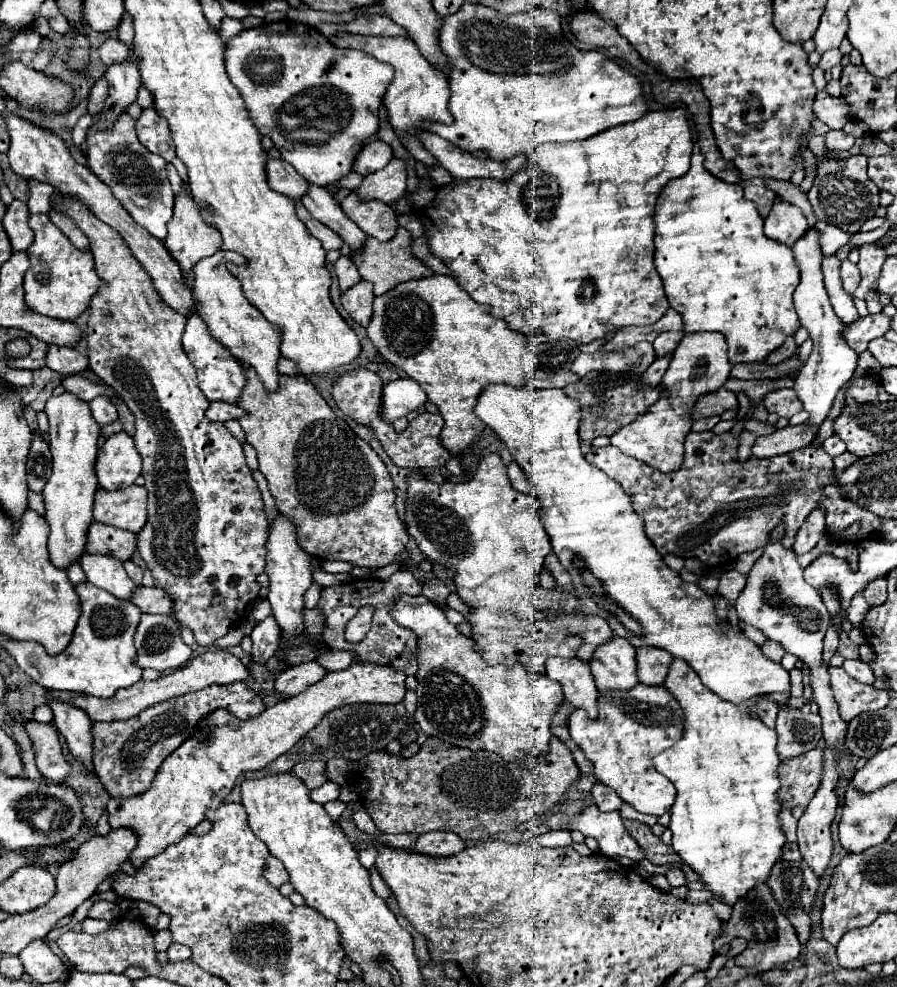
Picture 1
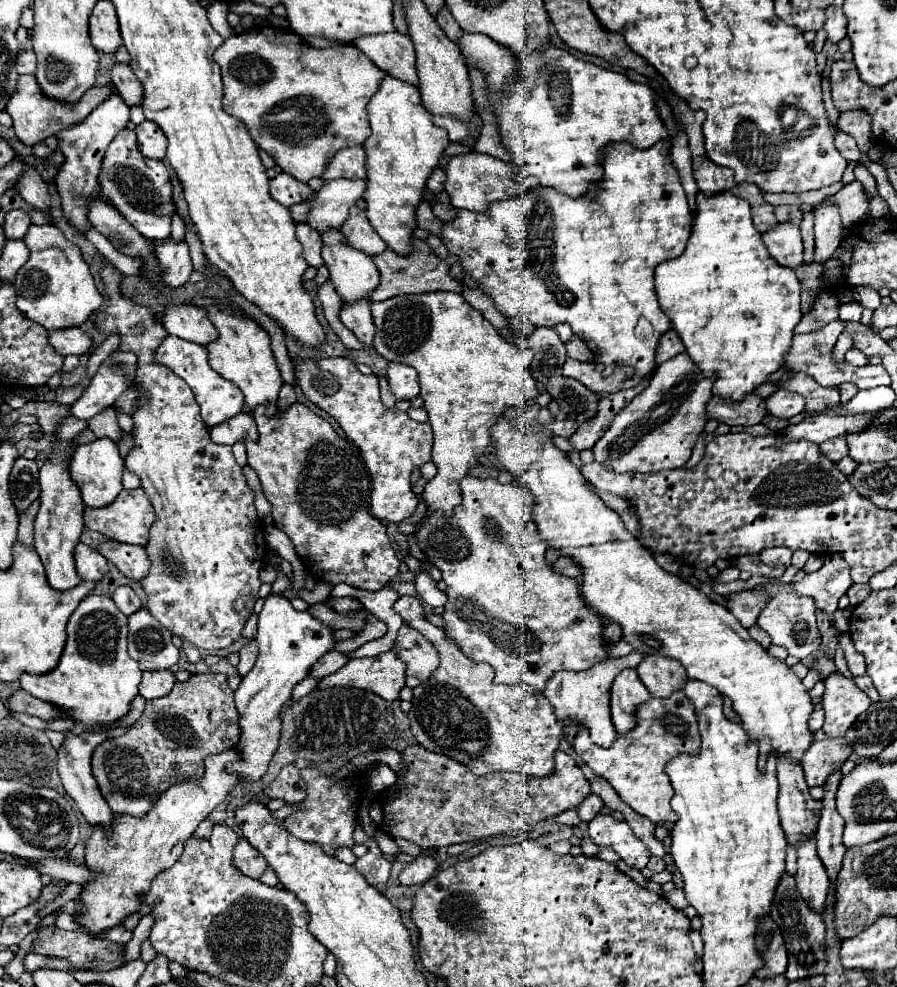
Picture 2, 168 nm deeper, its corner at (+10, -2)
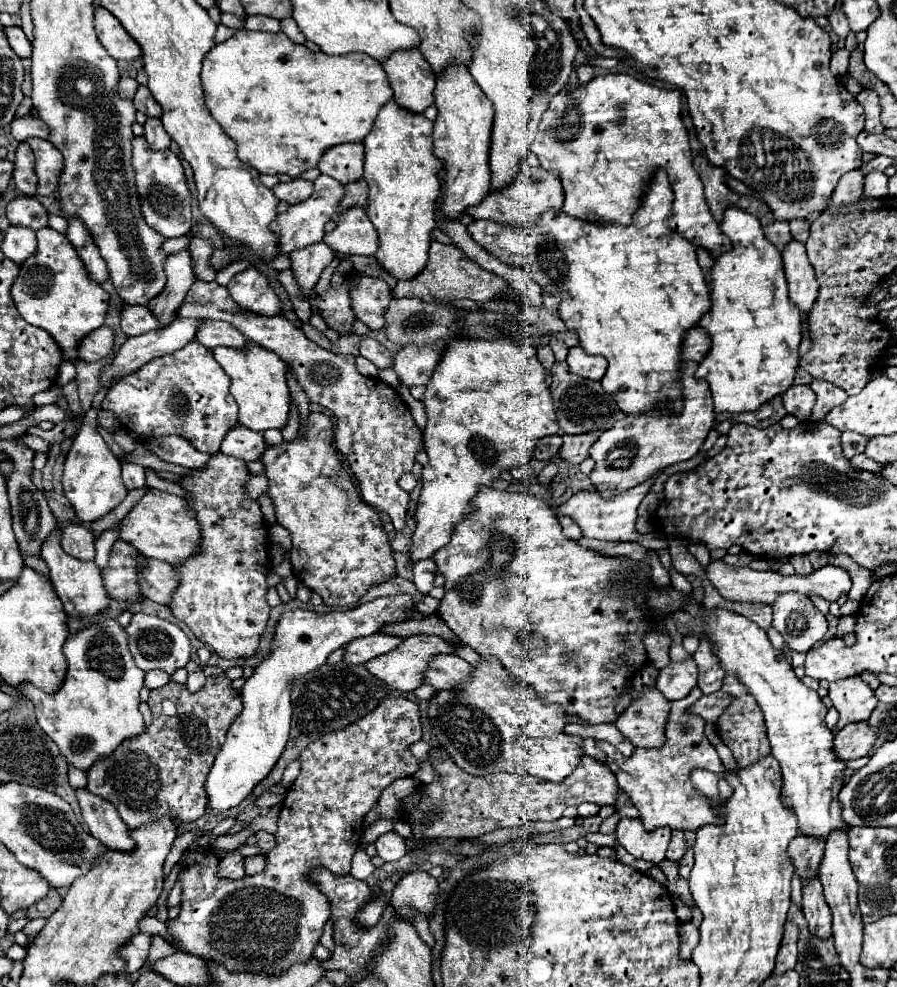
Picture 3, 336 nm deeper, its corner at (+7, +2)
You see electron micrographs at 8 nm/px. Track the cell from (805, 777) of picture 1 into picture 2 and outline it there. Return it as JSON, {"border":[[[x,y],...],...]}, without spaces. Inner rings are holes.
{"border":[[[846,737],[816,741],[802,761],[804,777],[808,787],[822,785],[834,771],[838,771],[844,761],[854,753],[854,745]]]}

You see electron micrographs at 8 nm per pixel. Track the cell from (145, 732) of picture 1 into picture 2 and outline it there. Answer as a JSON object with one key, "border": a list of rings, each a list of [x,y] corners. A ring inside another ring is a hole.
{"border":[[[192,675],[188,681],[176,683],[168,695],[146,701],[142,717],[132,725],[132,729],[126,735],[118,739],[106,739],[102,745],[98,745],[92,755],[92,775],[96,777],[104,799],[116,815],[144,817],[150,811],[154,799],[168,787],[180,785],[190,779],[200,779],[204,773],[204,759],[236,745],[238,733],[238,711],[226,675]]]}

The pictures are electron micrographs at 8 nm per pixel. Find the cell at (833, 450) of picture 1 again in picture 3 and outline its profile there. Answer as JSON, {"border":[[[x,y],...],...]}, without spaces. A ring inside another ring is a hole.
{"border":[[[849,431],[841,433],[841,449],[843,449],[845,457],[853,457],[857,453],[863,453],[865,443],[867,443],[867,439],[861,437],[859,433],[849,433]]]}

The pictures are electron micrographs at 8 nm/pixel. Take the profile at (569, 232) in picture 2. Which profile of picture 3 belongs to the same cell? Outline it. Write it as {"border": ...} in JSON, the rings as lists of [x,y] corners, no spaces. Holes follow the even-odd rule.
{"border":[[[657,171],[649,181],[645,181],[645,187],[643,187],[643,193],[641,193],[641,205],[633,213],[631,225],[617,225],[617,223],[605,223],[605,221],[591,223],[591,221],[583,221],[583,219],[577,219],[577,217],[567,217],[567,213],[555,211],[555,209],[549,209],[549,213],[543,213],[541,221],[529,225],[529,229],[525,229],[525,225],[521,225],[521,229],[505,229],[505,225],[493,225],[493,221],[477,221],[477,219],[471,225],[467,225],[467,233],[487,253],[493,253],[505,265],[513,265],[513,267],[521,267],[521,269],[529,271],[533,281],[537,281],[545,293],[557,295],[561,299],[561,305],[559,305],[561,319],[565,321],[565,325],[569,325],[569,329],[577,331],[583,351],[591,353],[591,355],[603,355],[608,361],[607,373],[601,379],[603,389],[617,397],[617,405],[625,413],[635,413],[635,415],[649,411],[649,409],[657,407],[659,403],[671,403],[675,409],[677,409],[677,405],[681,405],[681,387],[677,385],[679,363],[681,363],[679,347],[681,347],[685,329],[693,327],[699,321],[699,317],[709,311],[709,293],[707,293],[707,285],[705,285],[705,279],[703,279],[703,271],[697,265],[697,255],[693,251],[693,243],[667,225],[667,219],[671,215],[671,205],[673,205],[671,183],[669,183],[665,171]]]}

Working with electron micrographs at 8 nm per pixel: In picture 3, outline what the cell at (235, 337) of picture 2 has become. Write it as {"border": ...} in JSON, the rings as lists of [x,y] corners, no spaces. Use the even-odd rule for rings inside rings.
{"border":[[[249,341],[249,349],[213,349],[215,361],[223,367],[225,375],[231,379],[231,393],[239,405],[239,423],[253,429],[279,429],[287,421],[289,413],[289,387],[287,387],[287,365],[263,345]]]}

